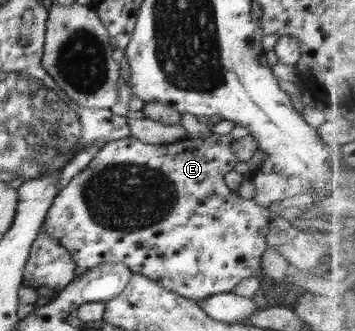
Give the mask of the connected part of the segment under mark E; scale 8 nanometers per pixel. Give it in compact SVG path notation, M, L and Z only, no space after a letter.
M212 131L205 139L185 137L173 144L161 146L139 141L132 135L117 141L108 141L103 149L97 151L87 167L74 175L72 180L68 181L62 191L55 196L44 219L42 231L54 237L59 245L65 247L76 265L83 269L93 269L105 263L124 263L132 273L151 278L164 289L197 303L213 295L231 293L241 281L262 270L261 256L268 248L268 243L266 236L261 235L260 229L275 221L268 207L263 207L254 200L243 199L238 192L234 192L225 184L223 177L229 171L233 171L233 167L239 161L231 148L235 142L236 139L231 134L220 135Z

